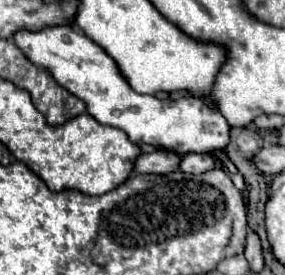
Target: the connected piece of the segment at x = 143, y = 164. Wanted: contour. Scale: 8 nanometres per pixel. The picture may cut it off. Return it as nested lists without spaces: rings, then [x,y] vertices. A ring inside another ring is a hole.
[[[153,151],[153,153],[141,153],[135,161],[135,173],[157,173],[157,175],[165,175],[171,173],[179,167],[181,157],[173,151]]]

